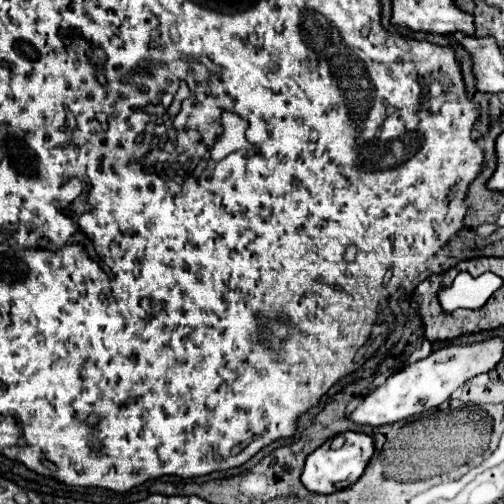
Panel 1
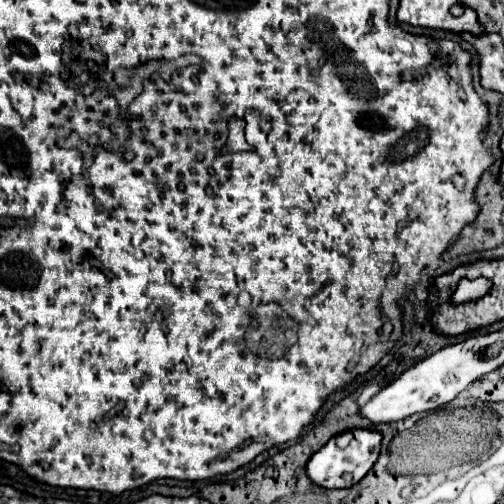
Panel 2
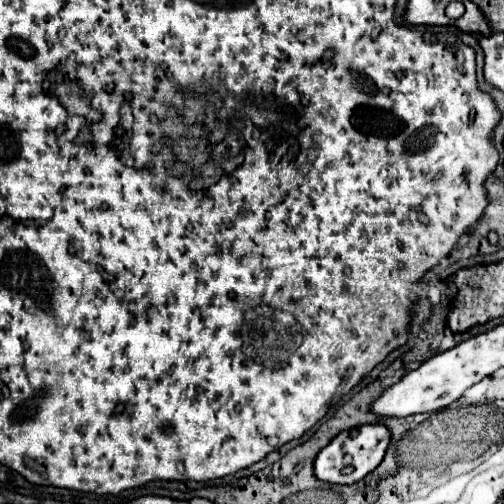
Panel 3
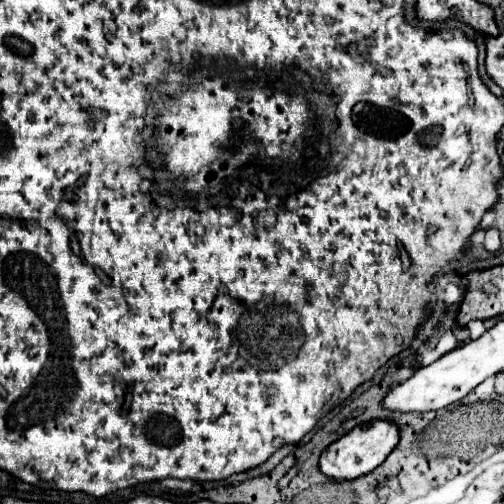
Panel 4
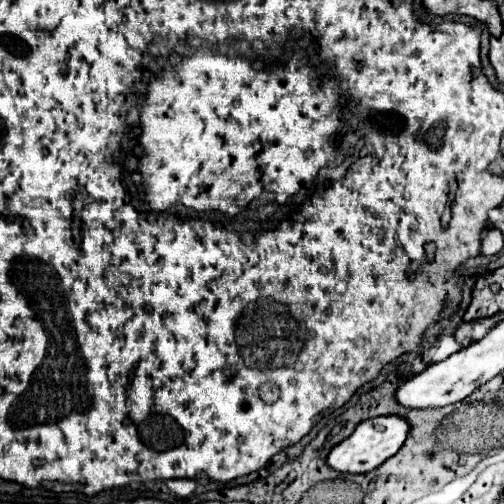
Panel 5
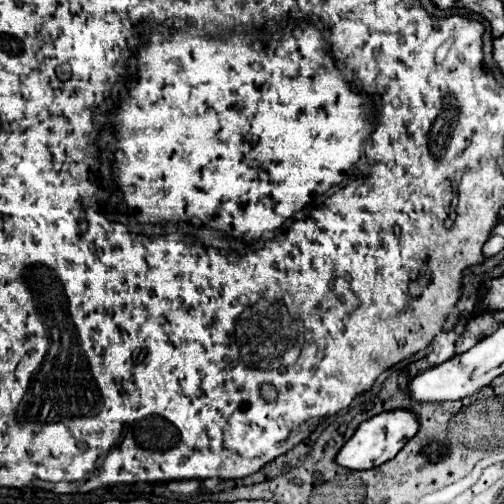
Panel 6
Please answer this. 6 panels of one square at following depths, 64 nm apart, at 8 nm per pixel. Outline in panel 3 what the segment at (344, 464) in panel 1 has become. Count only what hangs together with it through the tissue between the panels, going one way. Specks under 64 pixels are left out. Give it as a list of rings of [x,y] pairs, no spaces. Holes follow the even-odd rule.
[[[380,424],[360,426],[352,430],[352,438],[350,432],[340,432],[326,448],[318,452],[314,460],[314,474],[318,480],[328,484],[356,484],[382,462],[388,442],[390,442],[390,432]]]

